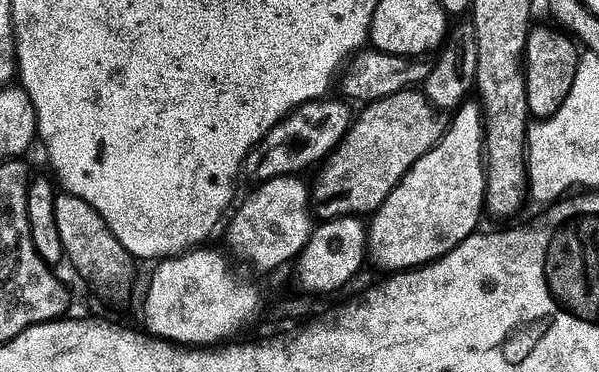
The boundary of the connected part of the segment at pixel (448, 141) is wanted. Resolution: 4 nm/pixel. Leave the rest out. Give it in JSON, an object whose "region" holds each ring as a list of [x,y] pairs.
{"region":[[[462,105],[452,115],[454,118],[448,123],[443,140],[439,140],[439,144],[431,148],[431,152],[427,152],[427,156],[423,156],[423,160],[419,160],[411,172],[407,172],[395,192],[391,192],[380,210],[372,215],[368,223],[369,258],[377,261],[385,272],[416,270],[428,266],[430,262],[437,262],[447,256],[472,234],[478,233],[480,226],[477,225],[481,222],[481,214],[486,213],[487,122],[476,105],[469,105]]]}

